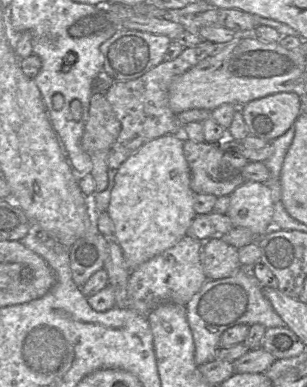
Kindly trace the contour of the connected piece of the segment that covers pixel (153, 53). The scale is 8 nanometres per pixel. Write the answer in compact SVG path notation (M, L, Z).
M117 29L117 31L100 46L104 57L104 72L117 81L137 79L164 61L171 42L166 35L142 32L138 30Z

